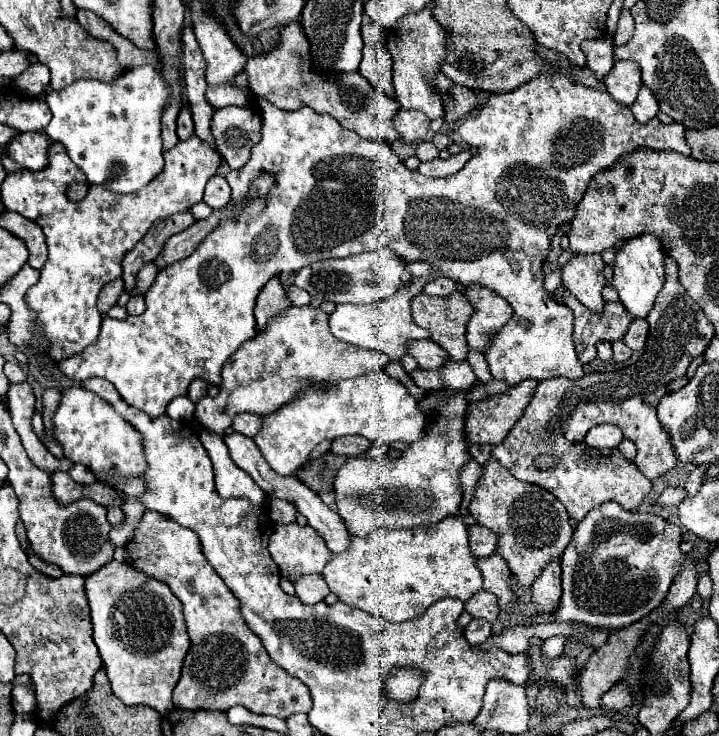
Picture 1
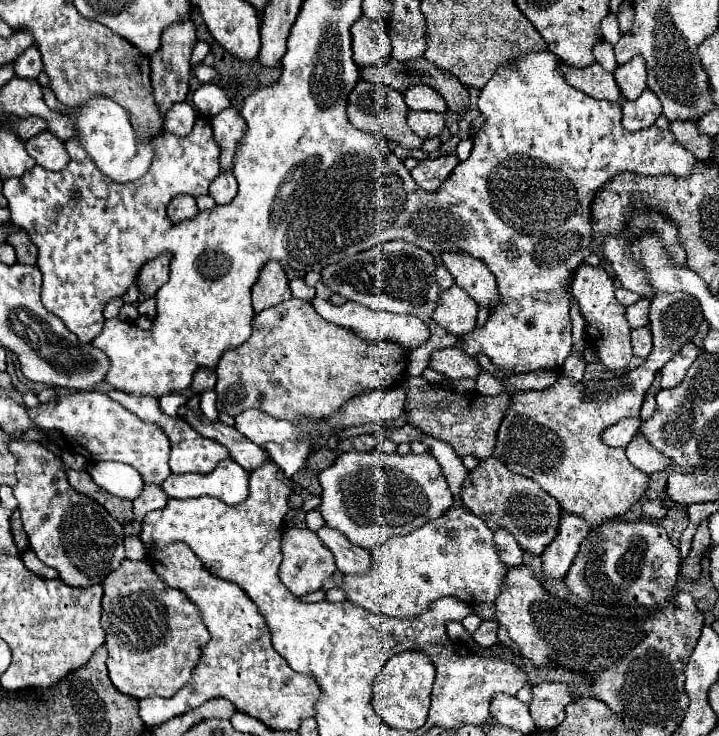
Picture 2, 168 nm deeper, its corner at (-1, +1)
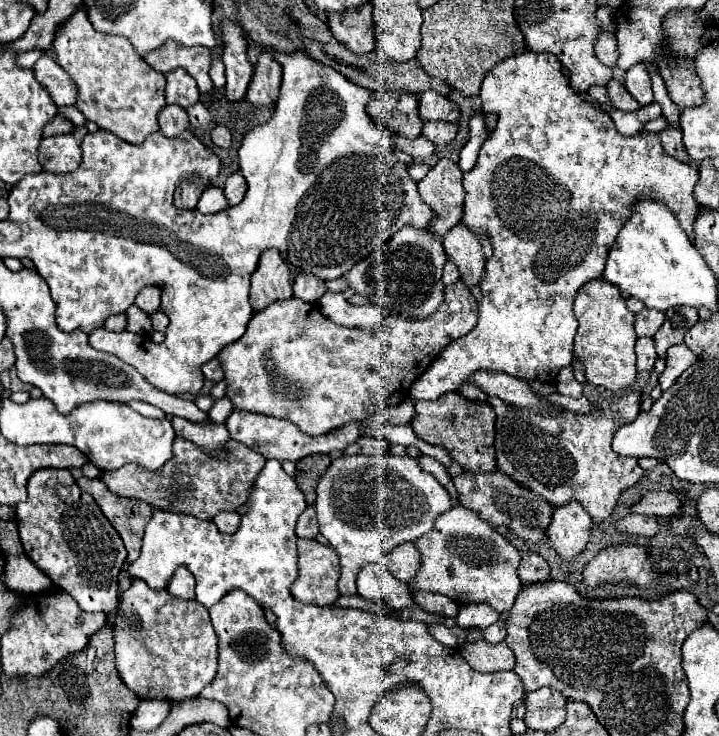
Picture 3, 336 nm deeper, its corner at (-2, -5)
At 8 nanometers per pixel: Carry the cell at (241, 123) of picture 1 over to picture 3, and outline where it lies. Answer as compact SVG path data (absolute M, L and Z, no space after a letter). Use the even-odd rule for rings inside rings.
M218 124L218 126L212 130L212 142L214 142L216 146L222 146L222 148L230 146L230 142L232 142L230 130L228 130L224 124Z

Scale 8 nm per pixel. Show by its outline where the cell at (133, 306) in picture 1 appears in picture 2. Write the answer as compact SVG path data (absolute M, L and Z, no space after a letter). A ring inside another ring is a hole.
M147 298L147 300L143 300L143 302L137 306L137 310L139 310L139 314L141 314L141 316L145 316L145 318L153 320L153 318L155 318L155 314L157 314L155 298Z

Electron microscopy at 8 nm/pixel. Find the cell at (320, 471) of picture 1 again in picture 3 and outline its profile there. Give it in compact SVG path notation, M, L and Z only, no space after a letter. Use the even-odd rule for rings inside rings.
M314 454L314 456L306 456L300 462L296 462L298 472L296 472L296 484L298 488L304 492L306 502L314 504L316 502L316 484L322 476L322 472L326 472L326 468L330 466L330 456L324 454Z

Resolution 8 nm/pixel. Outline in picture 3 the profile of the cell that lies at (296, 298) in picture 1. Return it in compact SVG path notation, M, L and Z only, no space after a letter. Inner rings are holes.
M300 274L296 280L294 280L294 296L304 300L304 302L310 302L310 304L316 304L326 288L324 288L324 282L318 280L316 276L308 276L308 274Z

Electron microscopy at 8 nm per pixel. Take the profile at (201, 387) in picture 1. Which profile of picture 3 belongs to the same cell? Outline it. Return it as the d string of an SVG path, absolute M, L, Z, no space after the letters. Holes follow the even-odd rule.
M214 358L214 360L206 362L206 364L202 366L202 374L204 374L204 378L206 378L206 380L220 382L220 380L224 378L224 374L222 374L222 370L220 370L220 362L218 362L218 358Z

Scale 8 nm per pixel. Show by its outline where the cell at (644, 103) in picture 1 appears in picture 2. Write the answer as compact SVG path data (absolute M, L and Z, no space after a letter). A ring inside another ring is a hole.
M649 88L637 100L621 102L621 108L621 124L627 130L641 130L645 126L653 126L657 116L661 116L661 102Z

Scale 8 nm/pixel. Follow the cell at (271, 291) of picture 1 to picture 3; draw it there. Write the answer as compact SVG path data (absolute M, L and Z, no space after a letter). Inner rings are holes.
M266 250L260 256L258 268L252 274L252 288L250 288L250 304L256 312L264 310L272 302L288 300L292 296L290 286L290 270L280 258L278 250Z

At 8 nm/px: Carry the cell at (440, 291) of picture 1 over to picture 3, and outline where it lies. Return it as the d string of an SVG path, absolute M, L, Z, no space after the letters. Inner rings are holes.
M446 262L446 266L444 266L444 276L442 276L442 282L444 282L444 286L452 286L454 282L458 282L460 280L460 274L458 274L458 268L454 266L454 262Z

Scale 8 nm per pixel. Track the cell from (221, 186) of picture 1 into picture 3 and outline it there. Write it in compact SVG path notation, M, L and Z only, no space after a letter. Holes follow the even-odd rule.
M240 172L230 174L228 180L226 180L226 184L224 184L224 196L226 196L228 204L230 206L232 204L240 204L242 198L244 198L244 194L246 194L246 180L244 180L244 176Z

